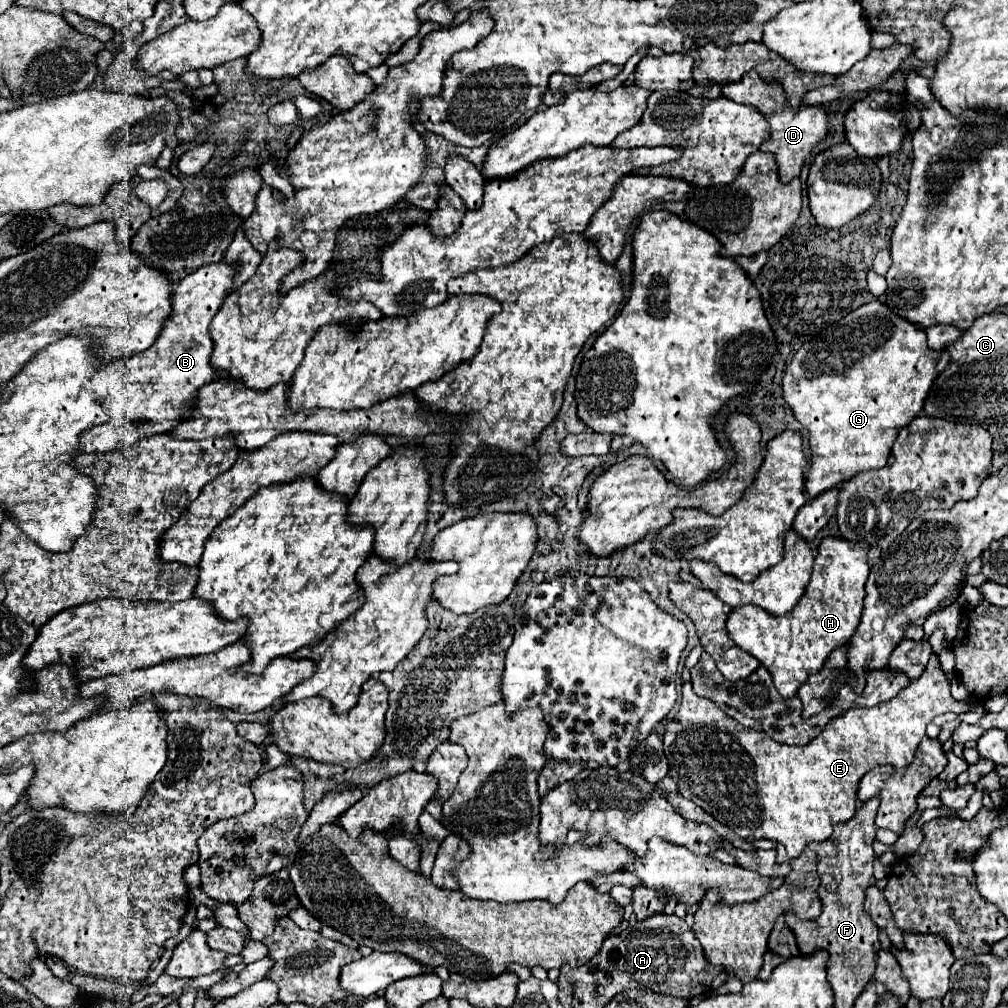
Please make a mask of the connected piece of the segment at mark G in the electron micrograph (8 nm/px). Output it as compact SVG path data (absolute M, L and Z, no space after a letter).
M878 299L852 311L844 323L832 325L832 335L818 337L816 351L814 343L816 341L810 341L808 349L802 347L794 355L782 385L784 401L792 407L796 419L810 433L812 467L808 471L804 491L812 497L852 479L856 473L884 467L898 431L922 413L924 397L928 397L932 381L936 381L948 365L948 353L944 353L944 349L928 349L924 329L896 317L896 313L892 313L892 309Z

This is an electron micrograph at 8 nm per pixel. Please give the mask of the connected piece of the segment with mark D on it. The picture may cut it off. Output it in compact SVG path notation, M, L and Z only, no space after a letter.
M756 71L744 73L744 77L736 83L724 85L724 97L744 103L744 105L754 105L764 113L770 121L770 139L764 141L760 147L762 151L770 151L776 155L776 163L780 169L780 181L788 183L794 177L800 175L806 157L812 153L816 145L820 145L826 139L828 133L828 109L822 105L804 105L798 109L792 109L788 105L788 97L784 97L784 89L780 89L780 81L762 81L762 77Z

